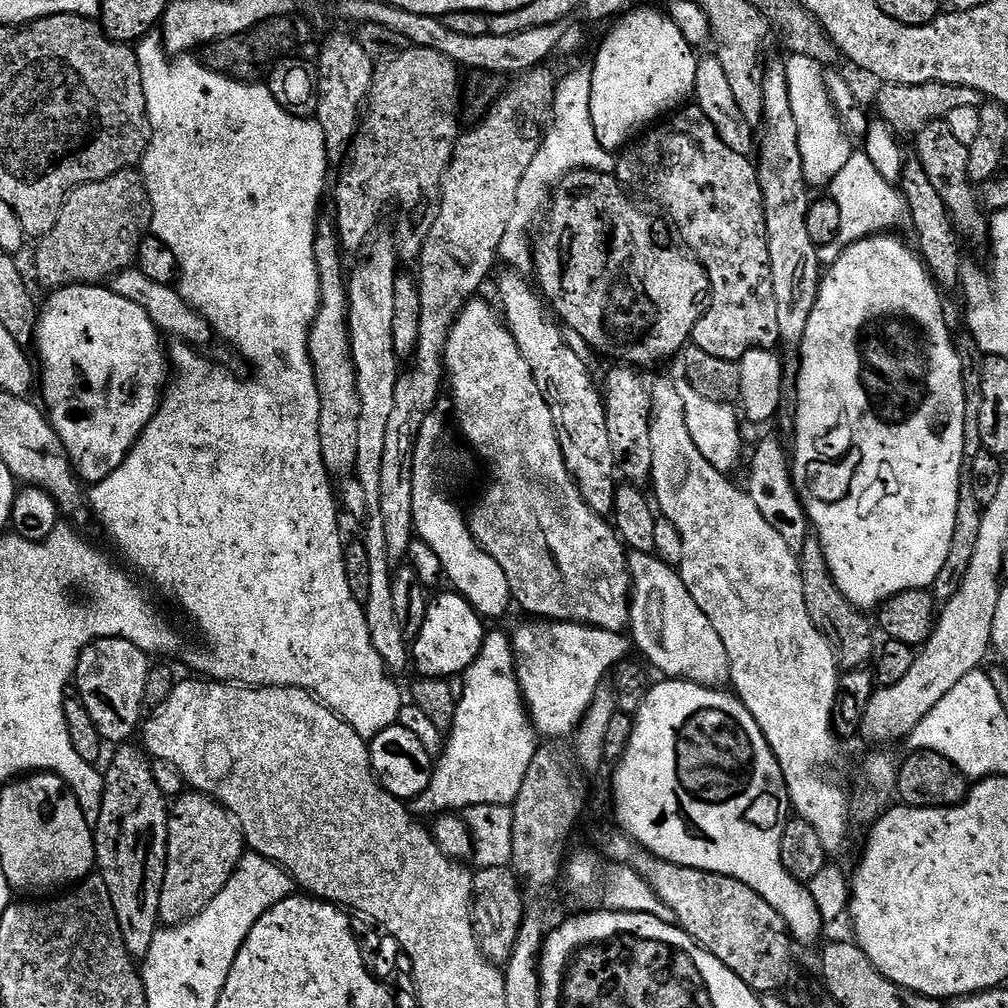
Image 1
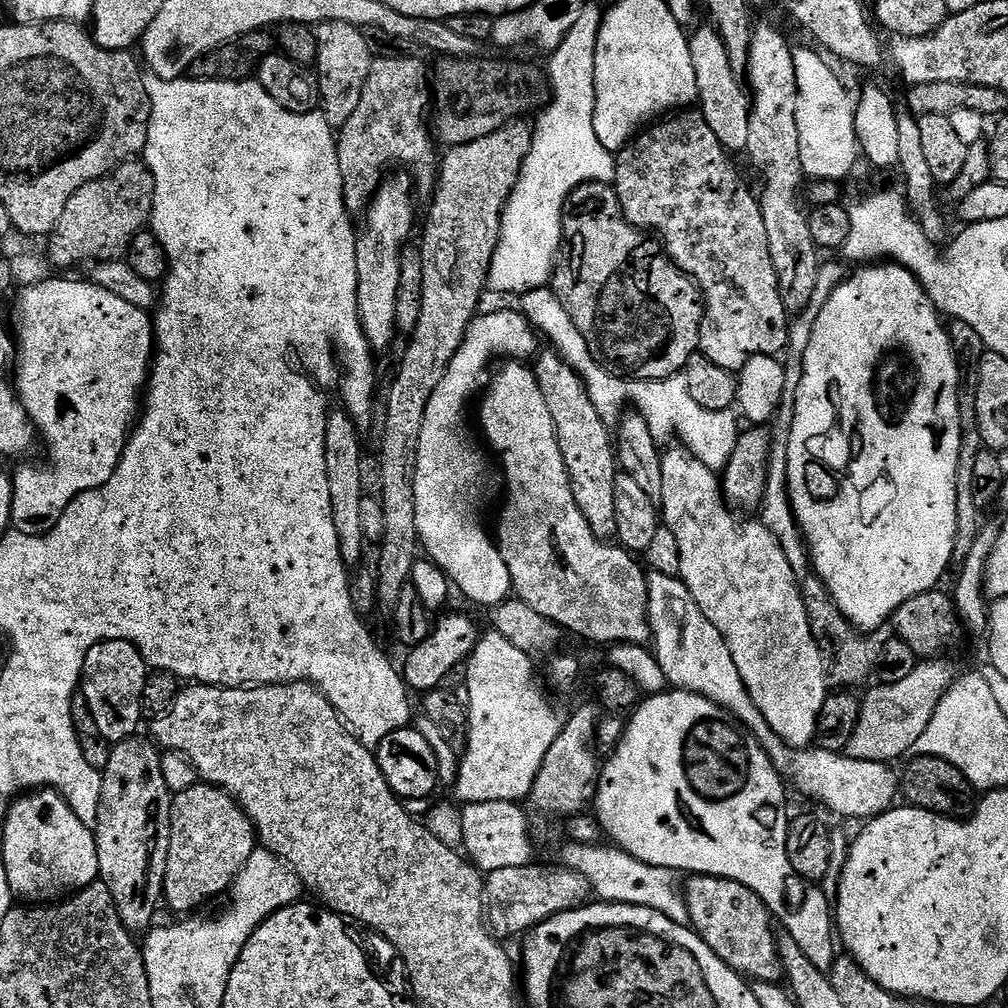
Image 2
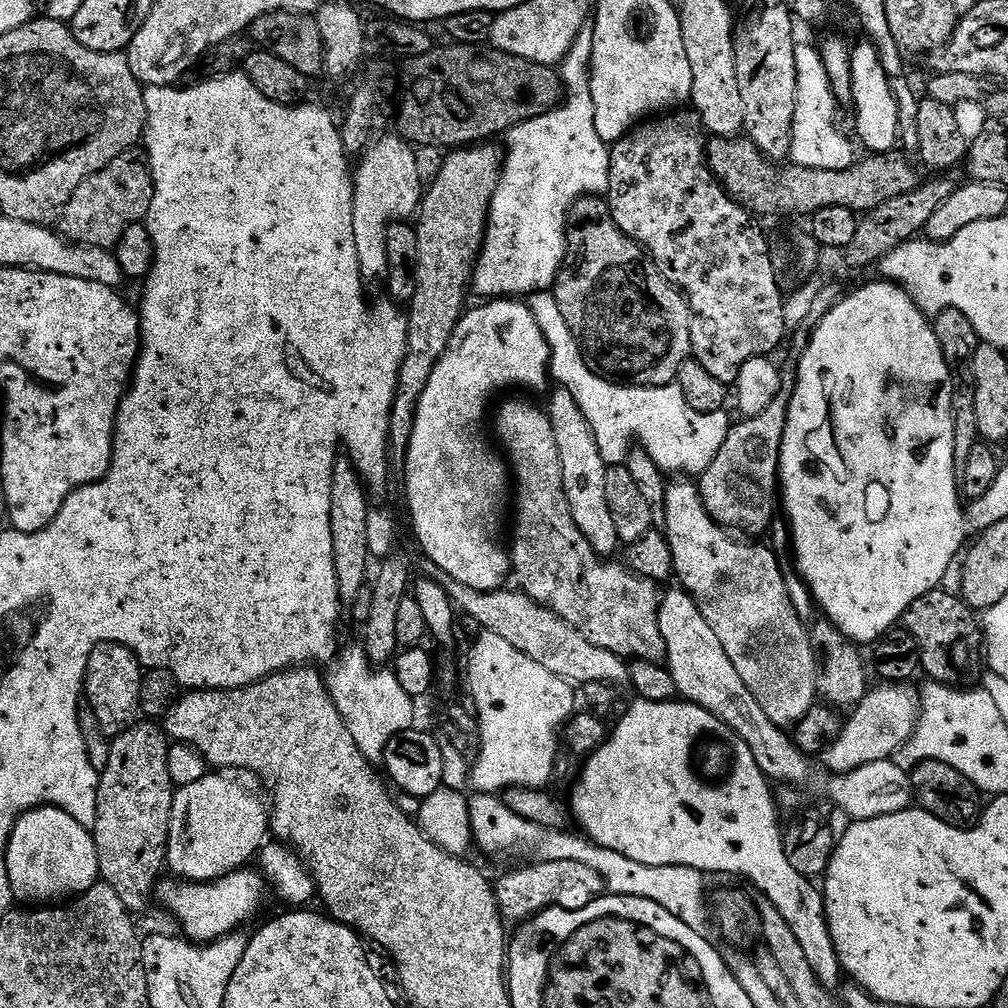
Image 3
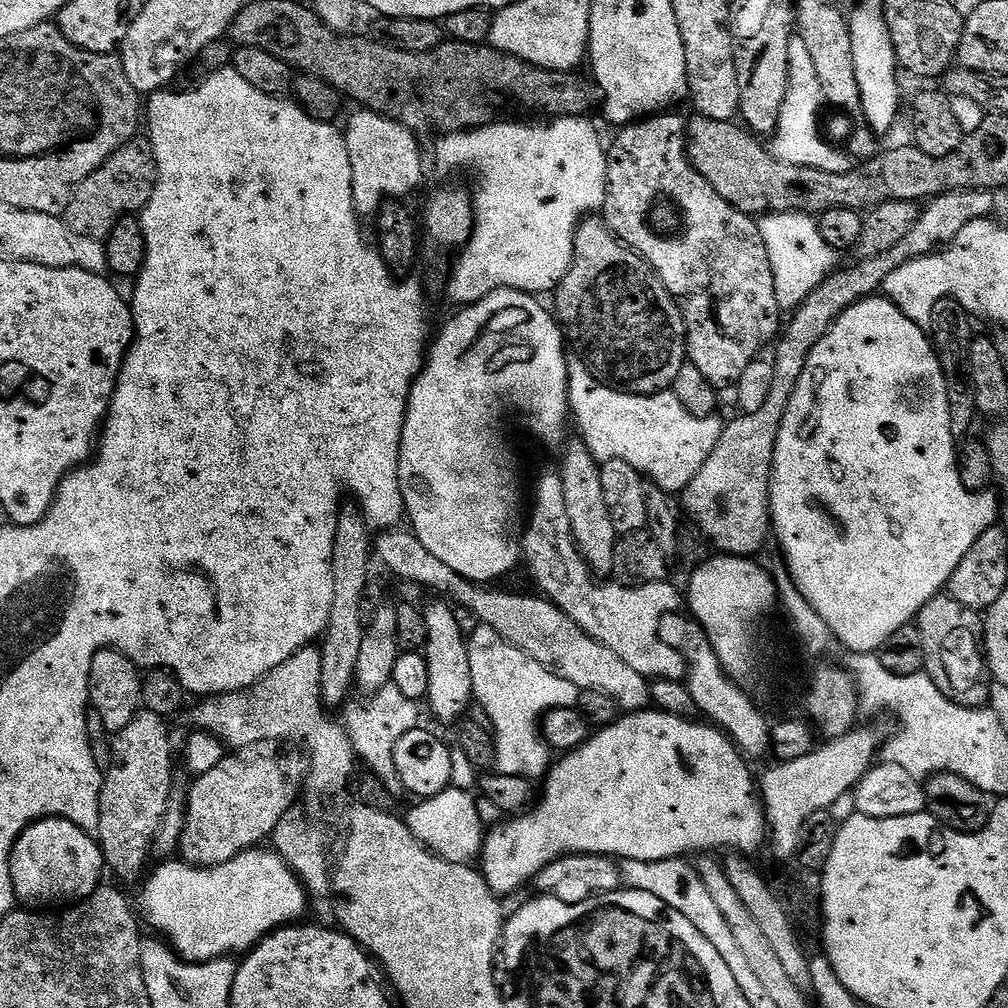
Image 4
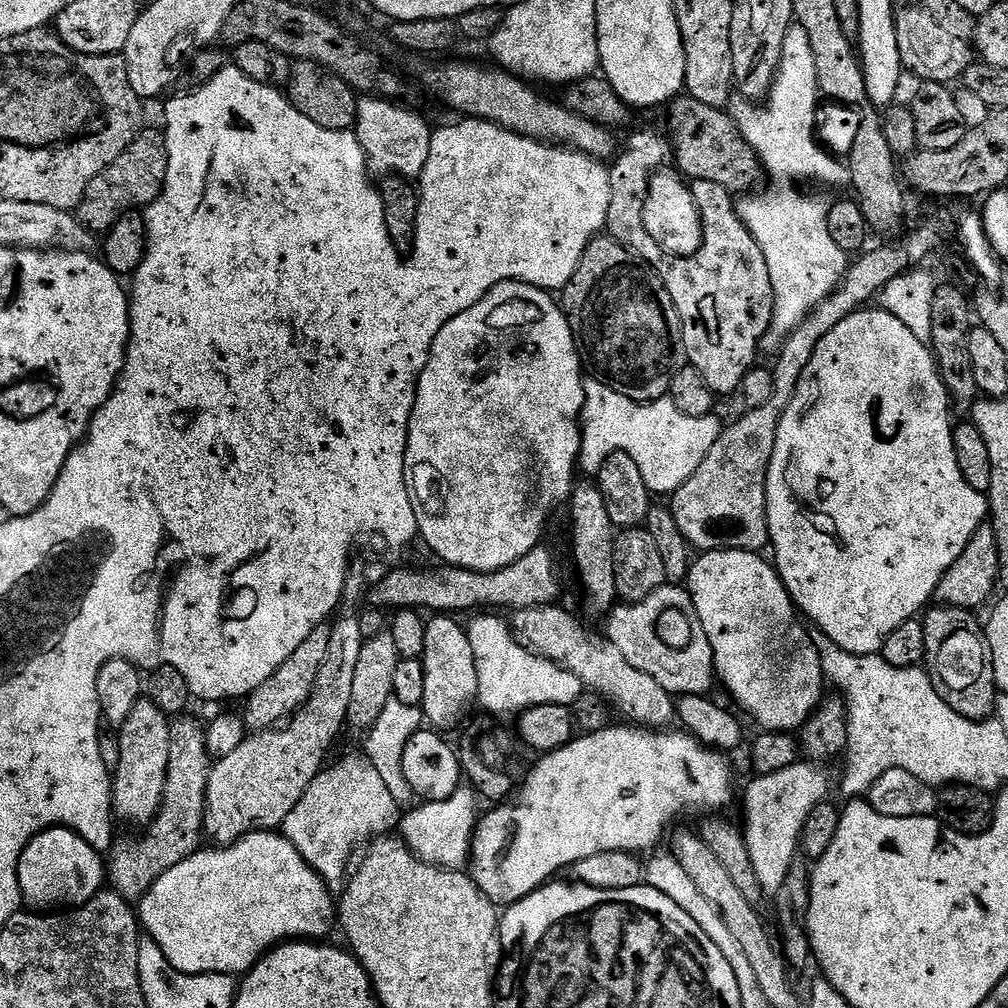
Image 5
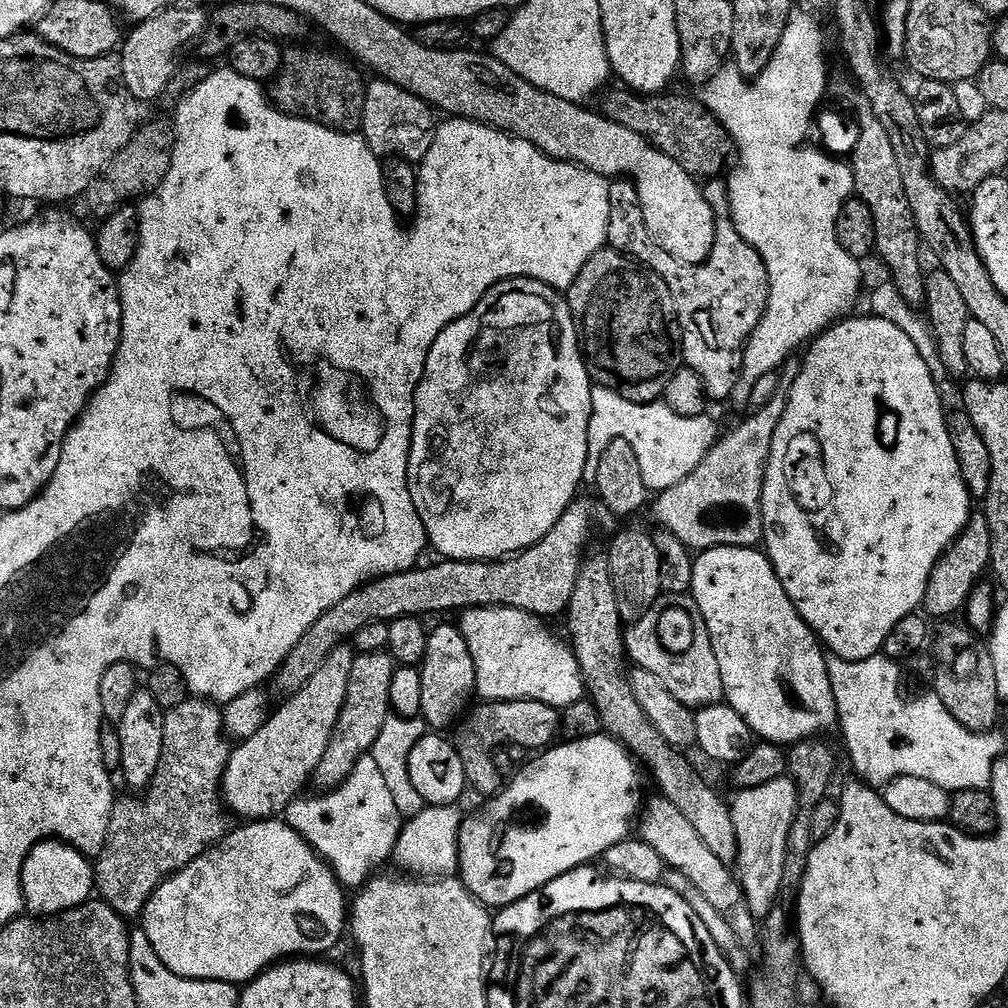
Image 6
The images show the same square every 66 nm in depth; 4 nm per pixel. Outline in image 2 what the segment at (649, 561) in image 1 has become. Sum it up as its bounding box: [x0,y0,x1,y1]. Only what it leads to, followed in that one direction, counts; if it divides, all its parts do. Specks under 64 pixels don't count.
[646,571,898,822]

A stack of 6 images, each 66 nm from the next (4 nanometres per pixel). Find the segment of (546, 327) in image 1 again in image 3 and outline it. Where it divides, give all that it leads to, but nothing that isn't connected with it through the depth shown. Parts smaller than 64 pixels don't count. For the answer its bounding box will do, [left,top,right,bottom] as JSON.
[546,387,621,557]

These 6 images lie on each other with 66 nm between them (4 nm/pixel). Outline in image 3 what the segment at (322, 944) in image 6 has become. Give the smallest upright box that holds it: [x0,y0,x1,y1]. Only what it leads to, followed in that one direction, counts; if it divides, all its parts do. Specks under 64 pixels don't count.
[158,870,266,942]

